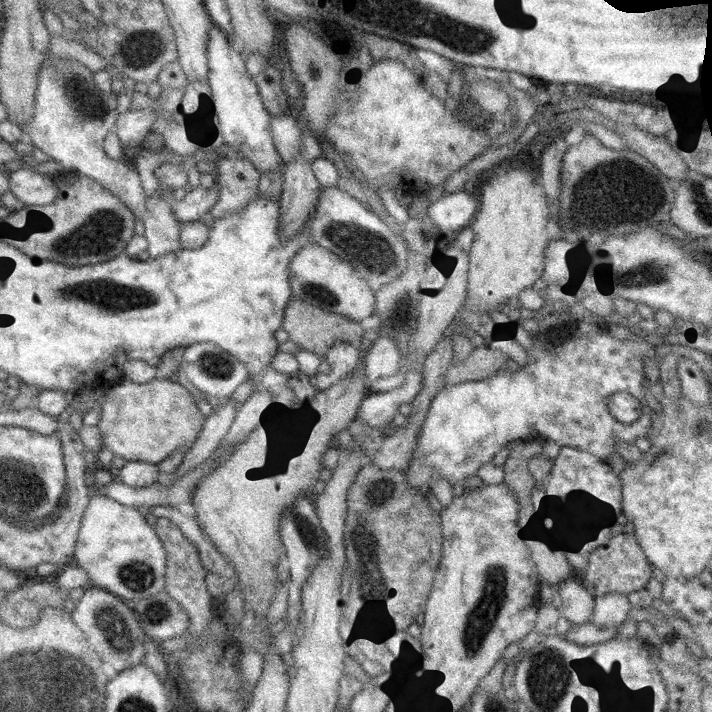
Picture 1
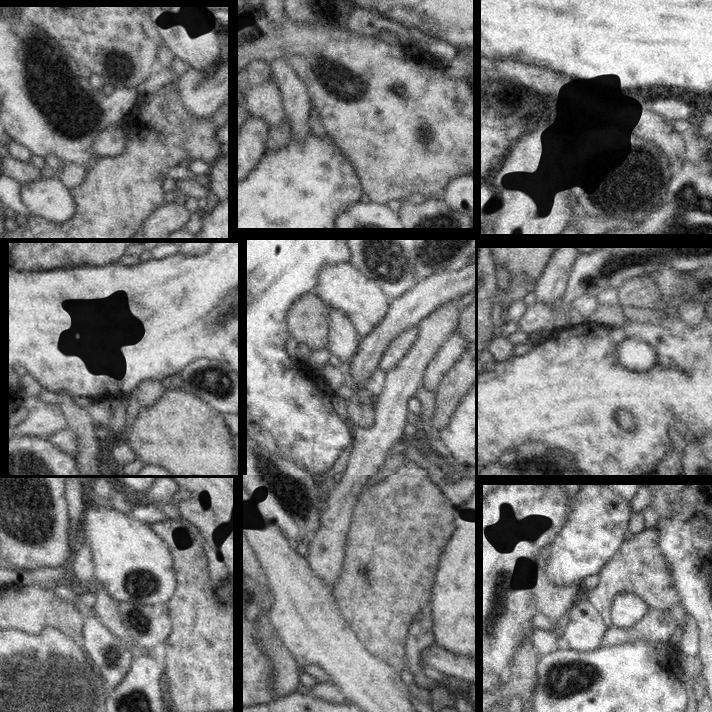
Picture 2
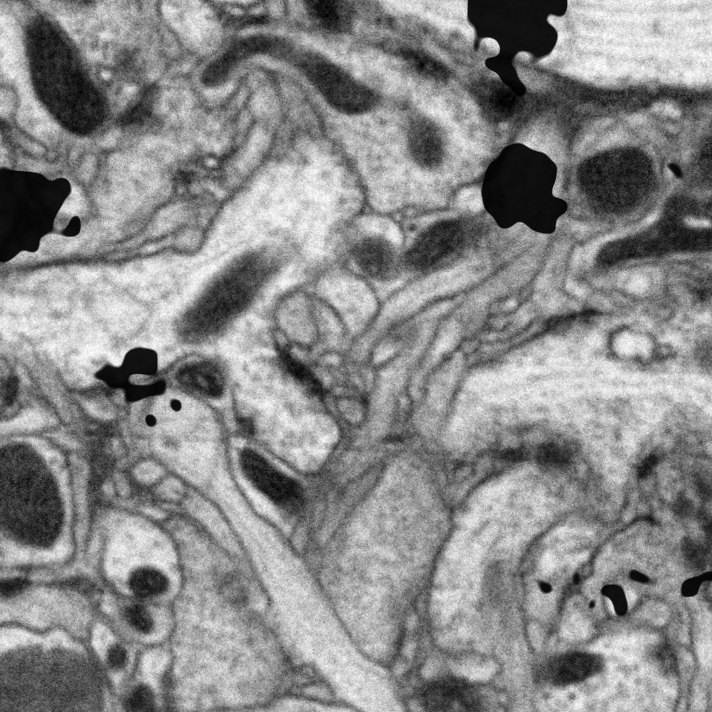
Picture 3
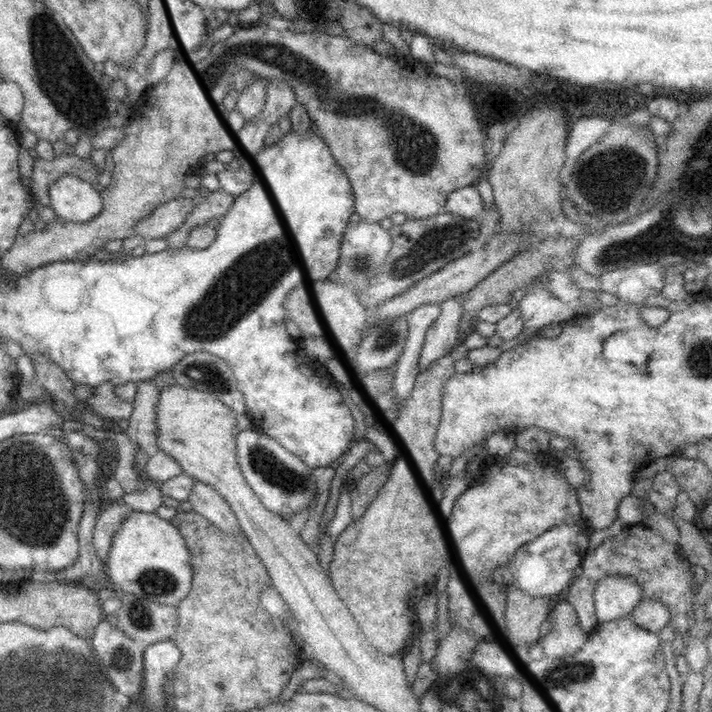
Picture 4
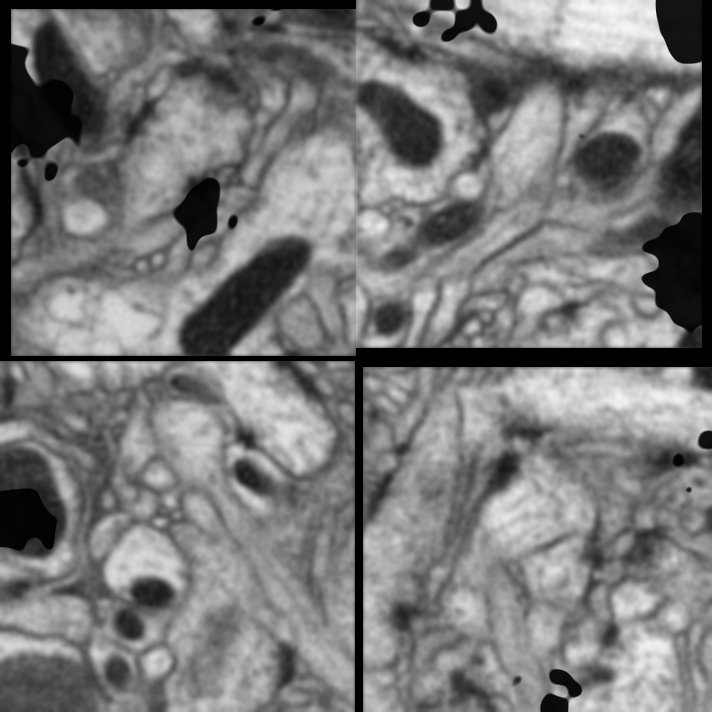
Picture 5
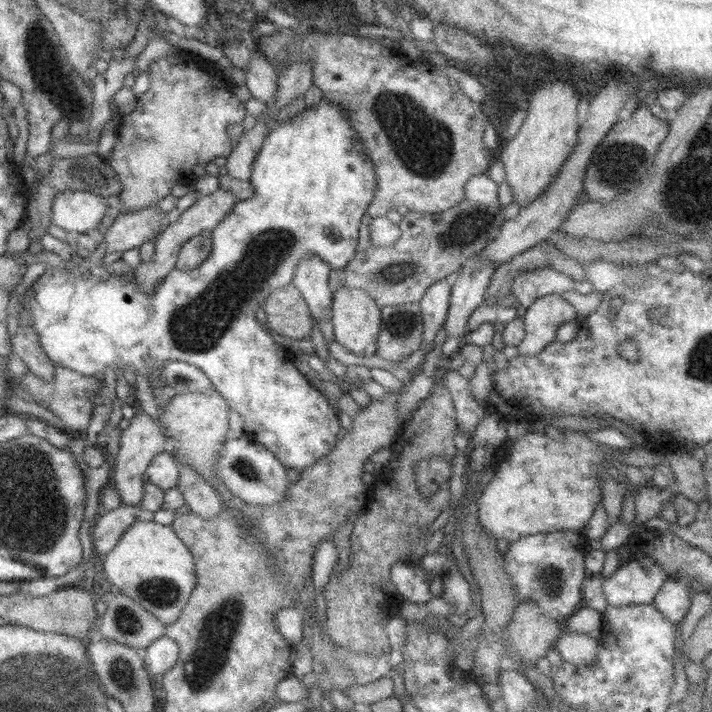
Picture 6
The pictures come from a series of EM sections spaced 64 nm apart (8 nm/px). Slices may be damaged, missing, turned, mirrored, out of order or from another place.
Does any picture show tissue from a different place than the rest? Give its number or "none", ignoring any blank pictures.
none

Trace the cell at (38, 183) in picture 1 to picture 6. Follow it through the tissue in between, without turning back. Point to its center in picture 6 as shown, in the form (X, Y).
(72, 211)

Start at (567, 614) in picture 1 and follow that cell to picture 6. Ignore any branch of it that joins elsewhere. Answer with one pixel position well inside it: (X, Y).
(579, 649)

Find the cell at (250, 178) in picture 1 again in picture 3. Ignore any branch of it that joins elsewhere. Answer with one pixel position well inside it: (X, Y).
(257, 144)

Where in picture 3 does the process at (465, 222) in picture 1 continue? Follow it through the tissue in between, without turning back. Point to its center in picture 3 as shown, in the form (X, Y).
(470, 201)

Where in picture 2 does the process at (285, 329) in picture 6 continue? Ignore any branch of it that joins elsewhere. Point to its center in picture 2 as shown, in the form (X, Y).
(307, 319)

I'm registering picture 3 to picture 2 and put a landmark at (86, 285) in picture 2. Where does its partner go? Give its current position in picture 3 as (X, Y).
(78, 279)

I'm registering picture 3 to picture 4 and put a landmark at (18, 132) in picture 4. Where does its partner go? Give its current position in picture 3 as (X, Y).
(13, 135)

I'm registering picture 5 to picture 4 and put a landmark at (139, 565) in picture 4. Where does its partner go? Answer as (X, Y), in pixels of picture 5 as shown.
(132, 573)

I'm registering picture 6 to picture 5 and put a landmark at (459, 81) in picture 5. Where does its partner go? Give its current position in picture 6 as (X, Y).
(470, 89)

